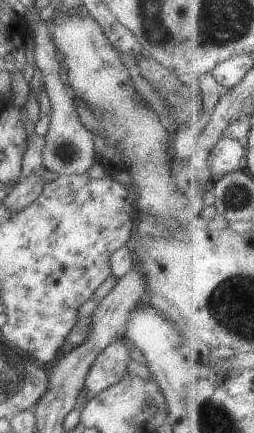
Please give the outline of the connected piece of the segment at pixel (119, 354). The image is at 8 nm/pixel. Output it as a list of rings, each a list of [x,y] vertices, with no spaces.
[[[118,337],[95,357],[83,383],[85,402],[127,374],[126,367],[131,360],[127,347],[127,342]]]

